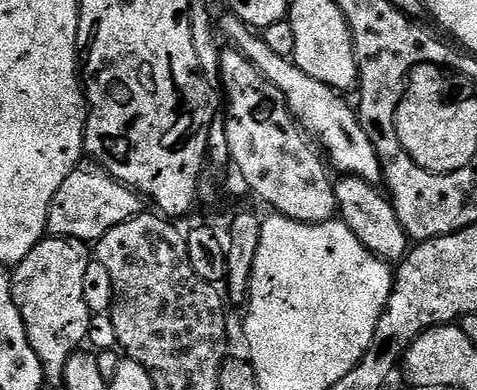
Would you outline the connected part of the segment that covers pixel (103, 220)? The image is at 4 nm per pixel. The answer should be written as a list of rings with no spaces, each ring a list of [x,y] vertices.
[[[86,159],[76,166],[68,179],[64,179],[64,183],[60,183],[60,191],[56,191],[52,198],[52,207],[48,207],[46,231],[52,237],[97,243],[112,231],[112,227],[120,227],[120,223],[139,217],[144,212],[142,204],[142,194],[111,177],[110,172],[97,161]]]

